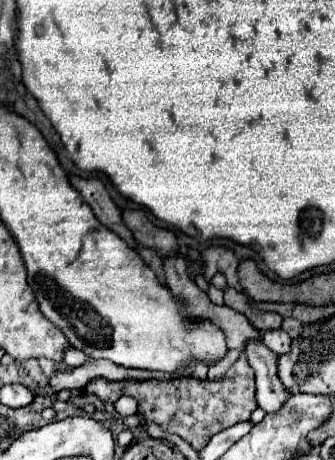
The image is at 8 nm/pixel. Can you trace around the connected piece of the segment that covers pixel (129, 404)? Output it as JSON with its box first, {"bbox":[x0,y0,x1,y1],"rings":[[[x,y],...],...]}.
{"bbox":[113,396,137,418],"rings":[[[121,396],[113,406],[115,406],[115,410],[117,410],[123,418],[137,414],[137,400],[131,398],[131,396]]]}

